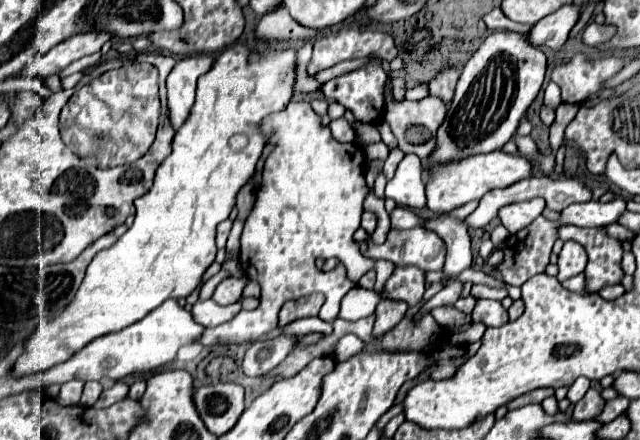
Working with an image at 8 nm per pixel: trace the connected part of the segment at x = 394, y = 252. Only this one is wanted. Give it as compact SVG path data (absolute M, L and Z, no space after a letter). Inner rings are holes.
M406 229L388 233L388 239L382 245L368 245L364 253L370 259L388 259L398 267L414 265L422 271L442 271L446 245L444 241L430 229ZM400 261L414 261L414 263L400 263Z

